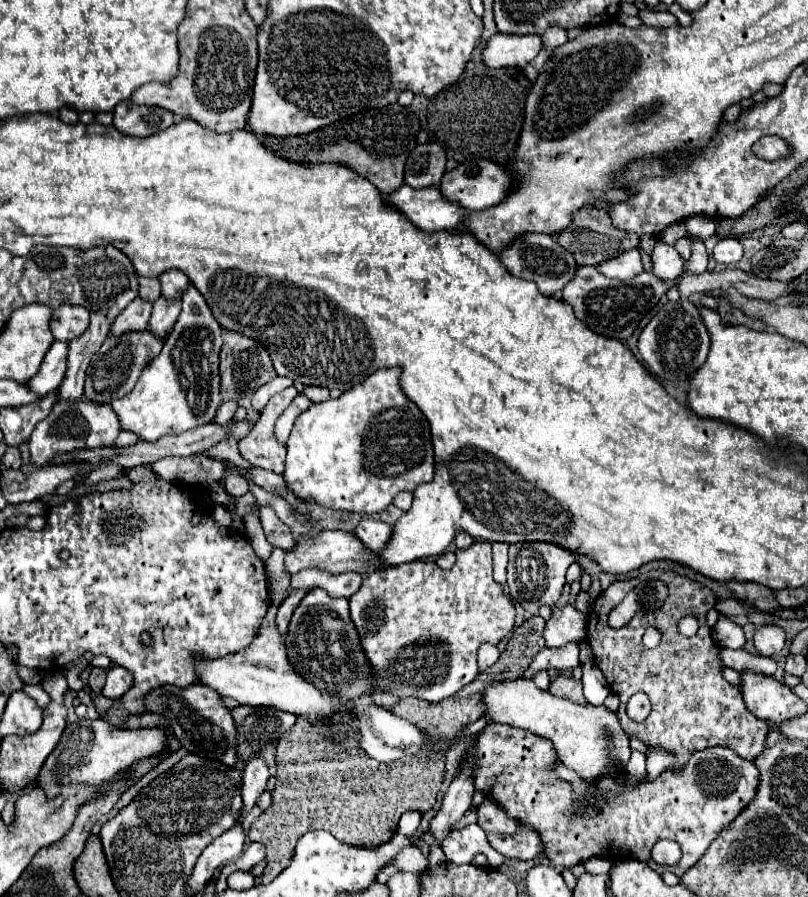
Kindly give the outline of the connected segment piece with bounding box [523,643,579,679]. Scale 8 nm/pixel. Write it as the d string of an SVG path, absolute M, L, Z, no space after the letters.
M571 643L561 649L541 649L533 663L525 669L523 679L533 679L535 671L541 669L555 669L555 671L567 671L579 667L579 643Z

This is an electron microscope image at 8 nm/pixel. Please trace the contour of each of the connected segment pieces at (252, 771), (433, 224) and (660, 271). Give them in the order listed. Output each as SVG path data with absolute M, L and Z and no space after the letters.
M261 753L253 755L243 767L243 779L241 779L241 795L243 795L243 811L241 817L245 817L253 807L259 795L265 791L265 783L269 779L269 767Z
M403 183L397 191L387 195L385 201L397 211L403 211L403 215L425 233L457 231L467 213L461 205L447 201L437 187L413 189Z
M655 237L655 247L653 247L653 253L651 253L651 263L653 263L653 273L659 277L659 279L675 279L679 277L681 269L683 269L683 259L679 257L679 253L663 243L661 237Z

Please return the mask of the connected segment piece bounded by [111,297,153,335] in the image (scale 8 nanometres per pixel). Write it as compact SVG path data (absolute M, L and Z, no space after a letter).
M135 297L135 301L131 305L127 305L127 309L115 319L113 327L111 327L111 335L121 335L127 331L139 331L139 329L147 329L149 317L151 317L151 301L145 301L141 297Z

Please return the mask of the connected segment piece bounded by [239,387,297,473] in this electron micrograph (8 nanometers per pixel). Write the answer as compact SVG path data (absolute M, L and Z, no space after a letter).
M289 387L281 393L275 393L263 411L259 413L259 419L255 421L255 427L249 431L245 439L239 441L239 453L243 459L247 459L253 467L261 467L273 473L285 471L285 443L279 443L275 437L275 423L279 415L289 407L293 397L297 395L295 387Z

